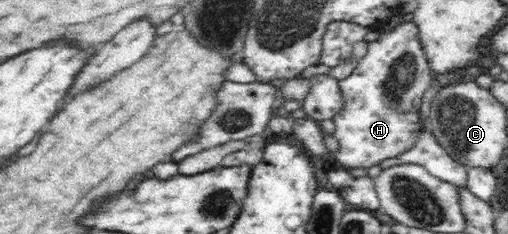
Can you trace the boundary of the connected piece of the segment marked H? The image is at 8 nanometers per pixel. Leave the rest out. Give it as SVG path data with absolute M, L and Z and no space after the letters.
M413 19L398 23L389 32L380 32L378 39L367 44L367 54L359 59L352 74L341 81L347 102L333 119L334 137L342 147L335 156L342 166L349 168L368 169L408 151L422 127L417 124L422 97L436 83Z

